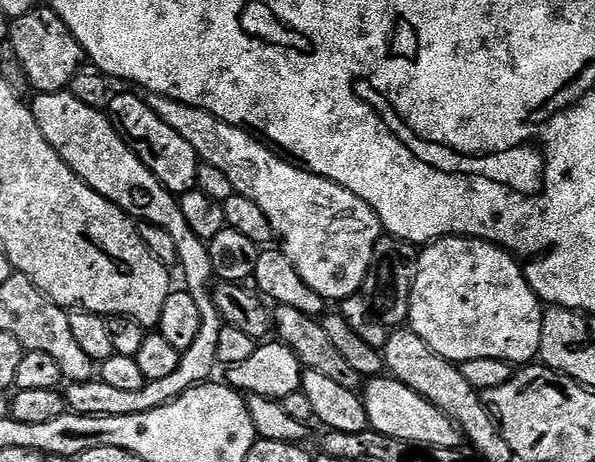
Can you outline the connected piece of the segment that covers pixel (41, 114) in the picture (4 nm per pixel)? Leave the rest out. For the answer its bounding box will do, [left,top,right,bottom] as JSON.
[31,92,223,416]

